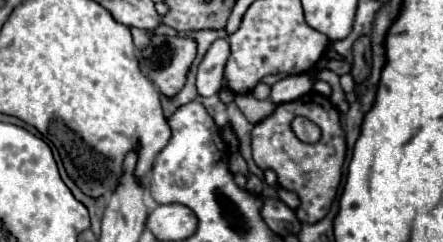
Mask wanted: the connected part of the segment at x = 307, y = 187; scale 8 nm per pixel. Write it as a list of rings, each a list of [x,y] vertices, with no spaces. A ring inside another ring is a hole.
[[[311,92],[299,100],[279,104],[273,114],[269,114],[265,120],[255,124],[253,128],[253,160],[261,170],[273,170],[277,174],[279,186],[285,190],[291,190],[299,194],[301,206],[295,210],[297,218],[305,224],[315,224],[329,212],[337,188],[341,184],[341,168],[345,162],[347,152],[347,140],[345,132],[341,128],[339,112],[329,102],[329,98]],[[295,116],[305,116],[307,120],[315,122],[321,128],[321,140],[315,144],[301,142],[295,132],[291,130],[291,122]]]

